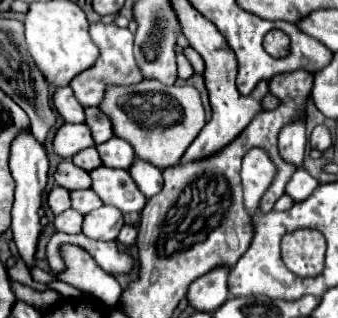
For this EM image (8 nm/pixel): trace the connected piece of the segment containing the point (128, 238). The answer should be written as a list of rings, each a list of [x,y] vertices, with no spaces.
[[[125,224],[125,226],[123,226],[123,230],[121,230],[121,234],[119,234],[119,238],[117,238],[117,240],[119,240],[119,242],[121,242],[121,244],[125,244],[125,246],[127,246],[127,248],[131,248],[131,246],[133,246],[133,244],[135,244],[135,238],[137,238],[137,230],[135,230],[135,228],[133,228],[133,226],[129,226],[129,224]]]

